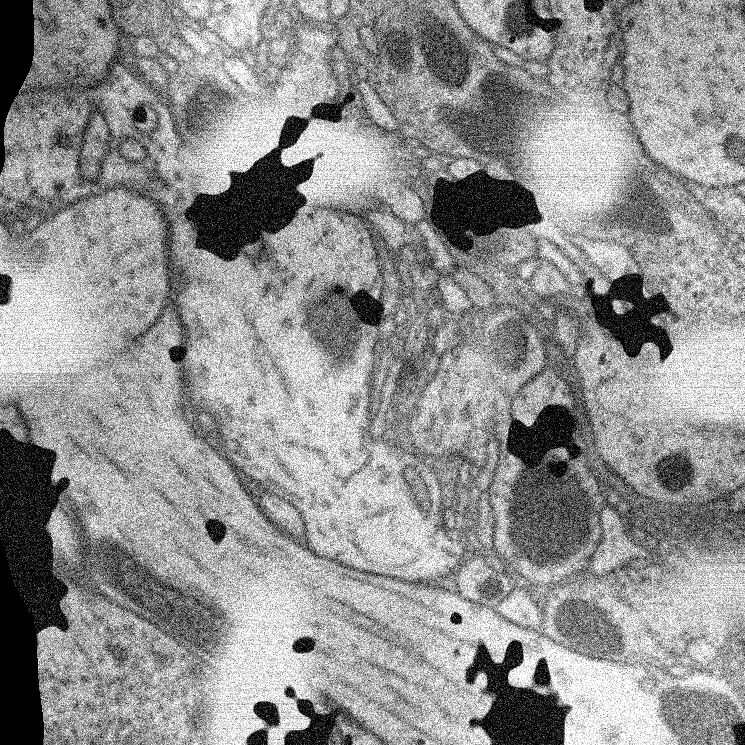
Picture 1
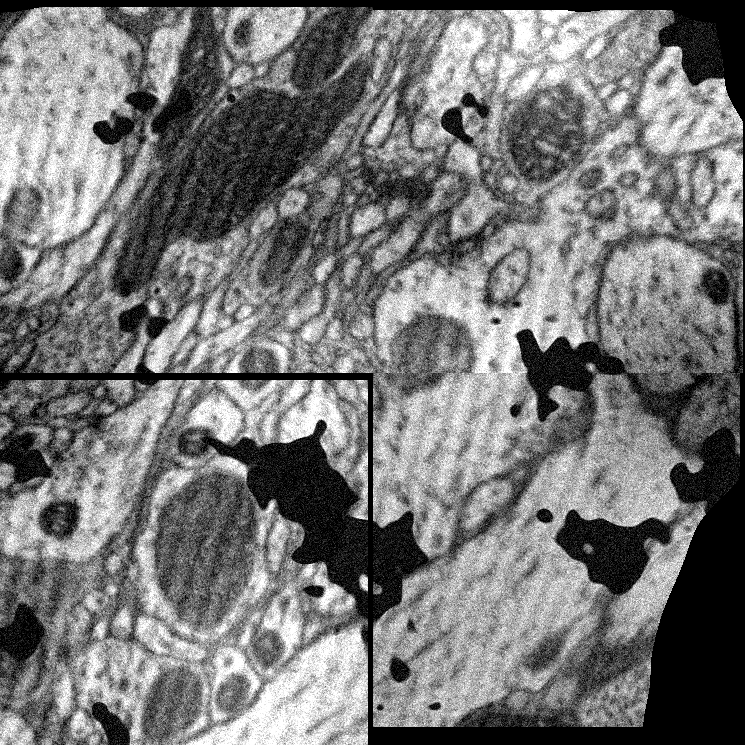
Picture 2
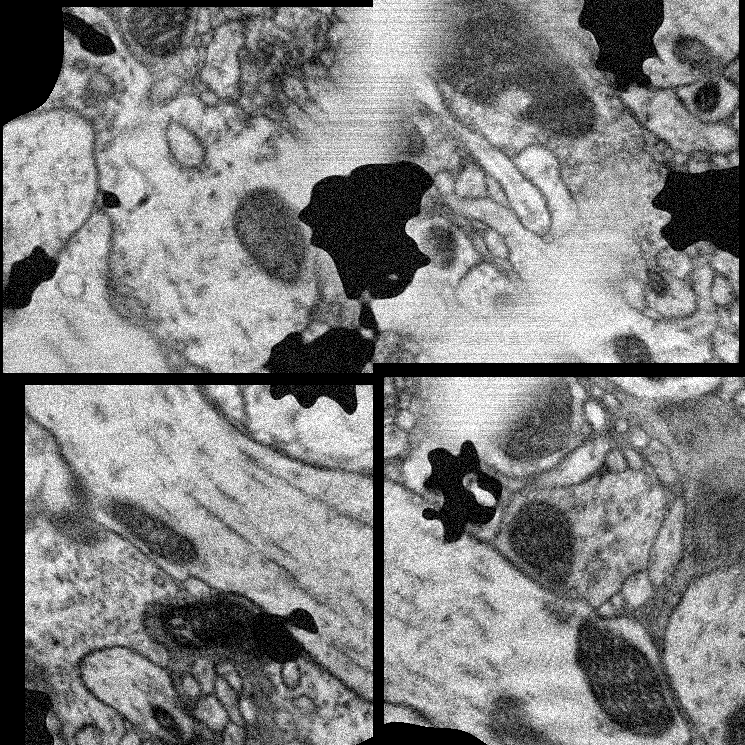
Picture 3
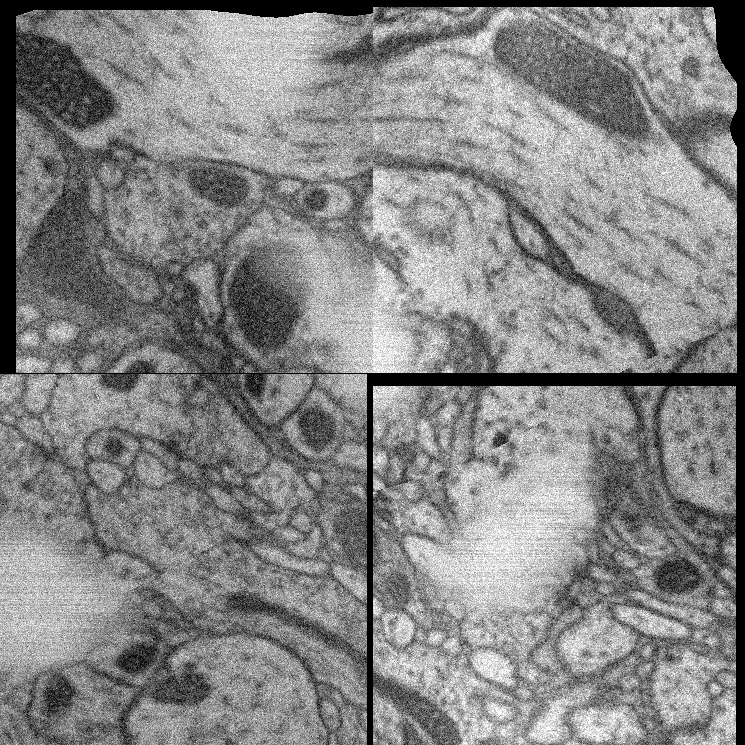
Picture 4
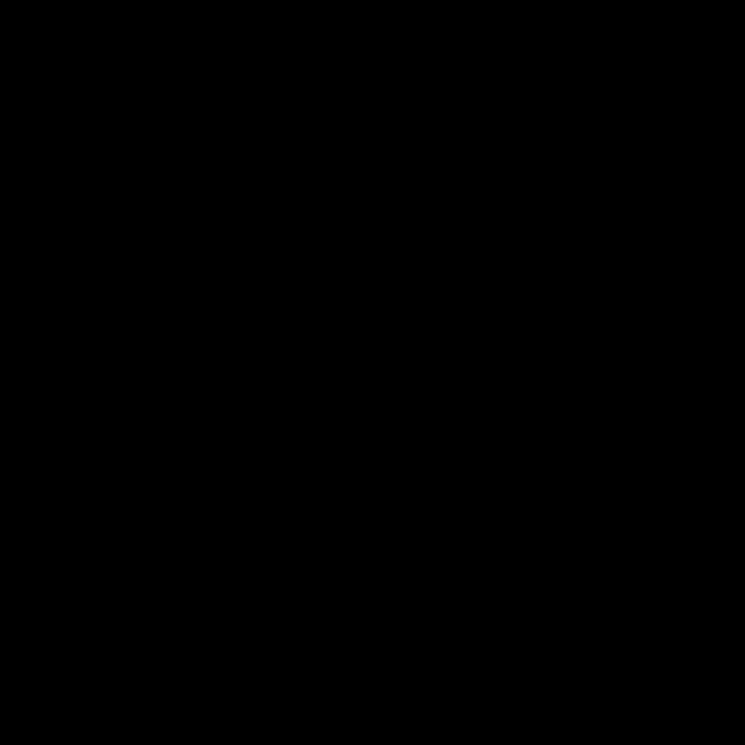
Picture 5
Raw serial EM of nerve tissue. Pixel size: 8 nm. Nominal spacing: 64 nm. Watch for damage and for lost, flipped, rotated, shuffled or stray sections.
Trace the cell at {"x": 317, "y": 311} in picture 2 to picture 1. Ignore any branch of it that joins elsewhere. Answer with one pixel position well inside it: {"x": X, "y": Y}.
{"x": 481, "y": 298}

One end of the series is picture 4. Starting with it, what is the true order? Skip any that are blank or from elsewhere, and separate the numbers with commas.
4, 1, 3, 2

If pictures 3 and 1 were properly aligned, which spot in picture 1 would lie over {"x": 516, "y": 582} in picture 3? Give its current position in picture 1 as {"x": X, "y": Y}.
{"x": 583, "y": 665}

